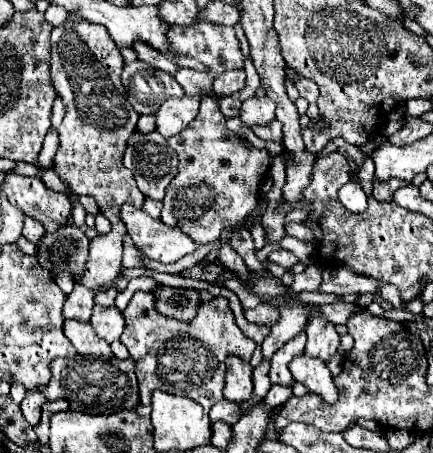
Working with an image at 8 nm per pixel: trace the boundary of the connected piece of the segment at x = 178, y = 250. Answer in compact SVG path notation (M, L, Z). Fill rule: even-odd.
M124 204L118 218L126 224L128 236L134 240L136 248L158 262L174 262L196 250L194 242L178 228L168 228L160 220L150 218L144 210Z

